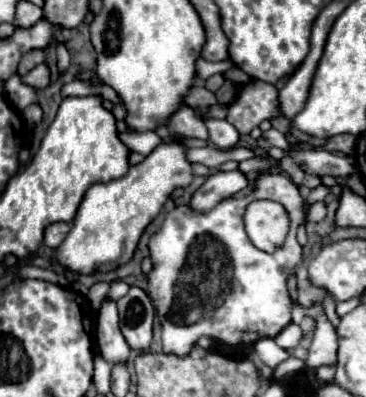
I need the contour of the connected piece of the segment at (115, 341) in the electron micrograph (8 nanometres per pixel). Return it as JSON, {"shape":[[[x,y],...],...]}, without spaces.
{"shape":[[[103,302],[97,318],[97,346],[105,362],[123,364],[129,360],[129,344],[119,330],[119,316],[115,302]]]}

